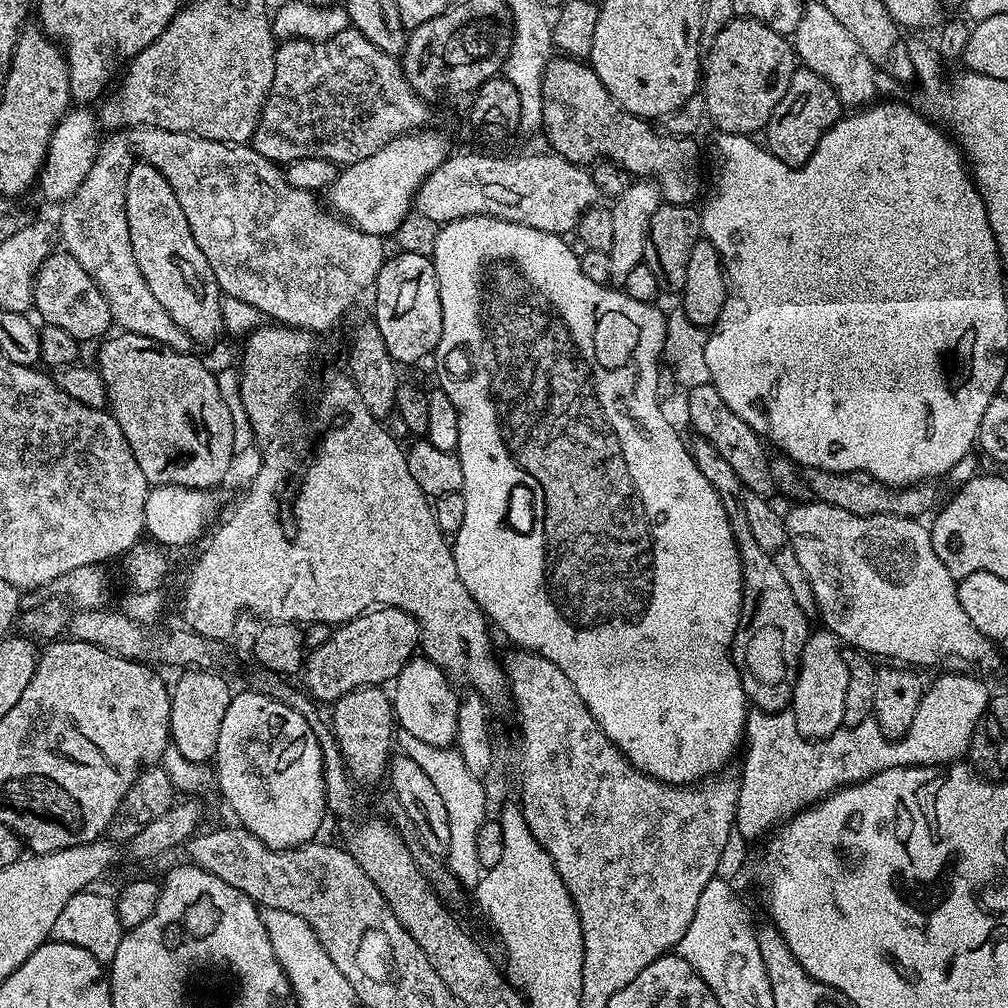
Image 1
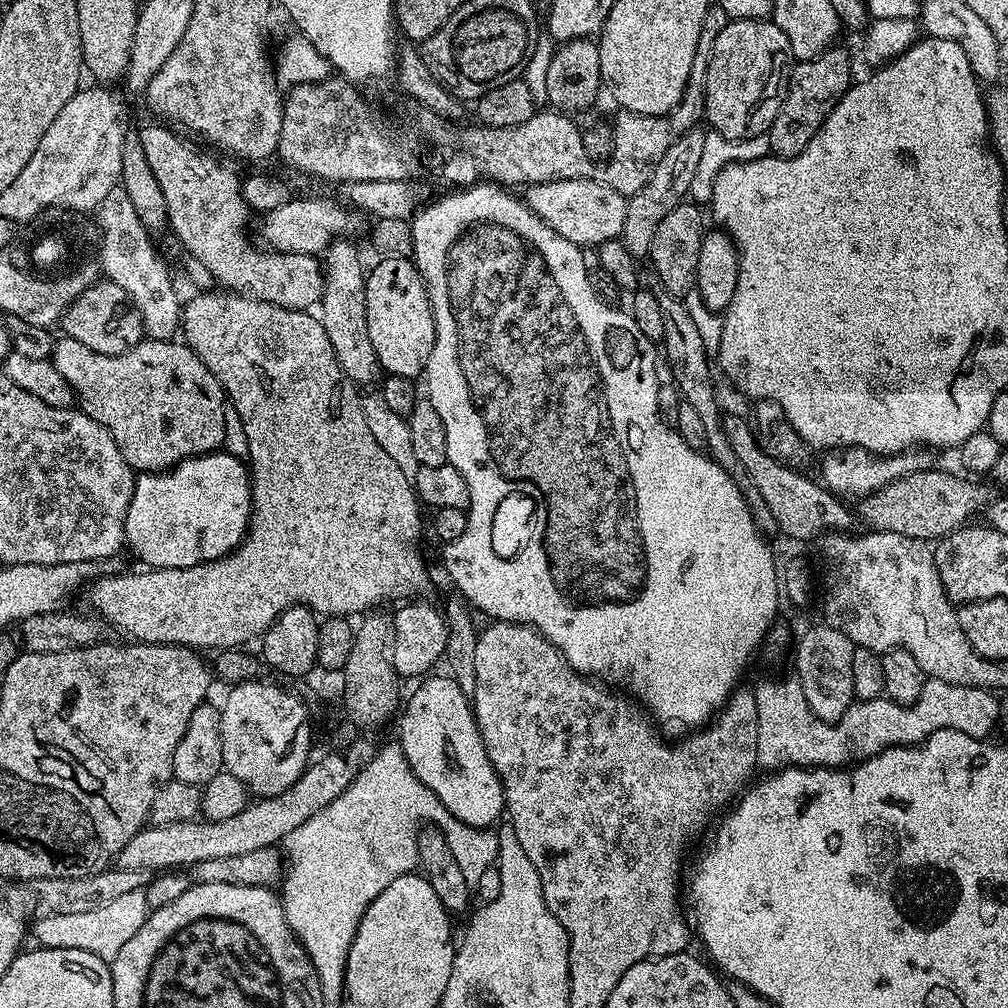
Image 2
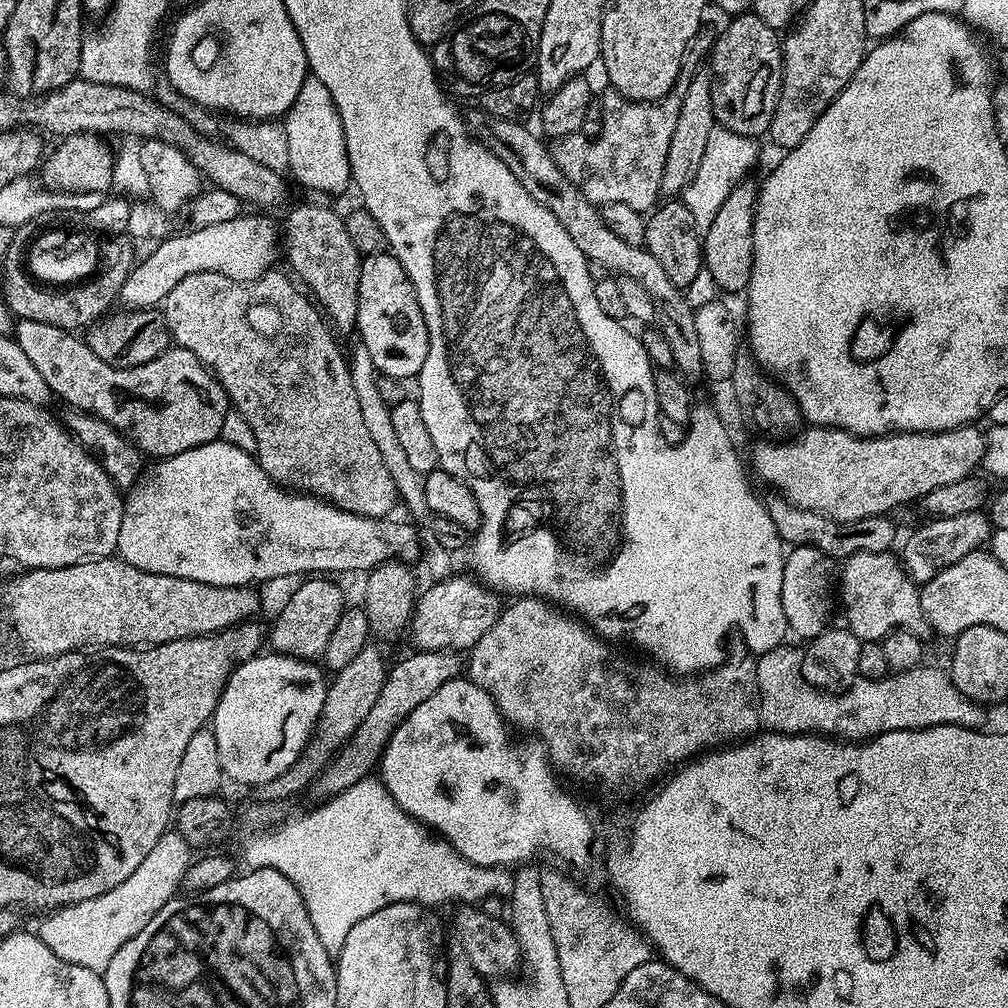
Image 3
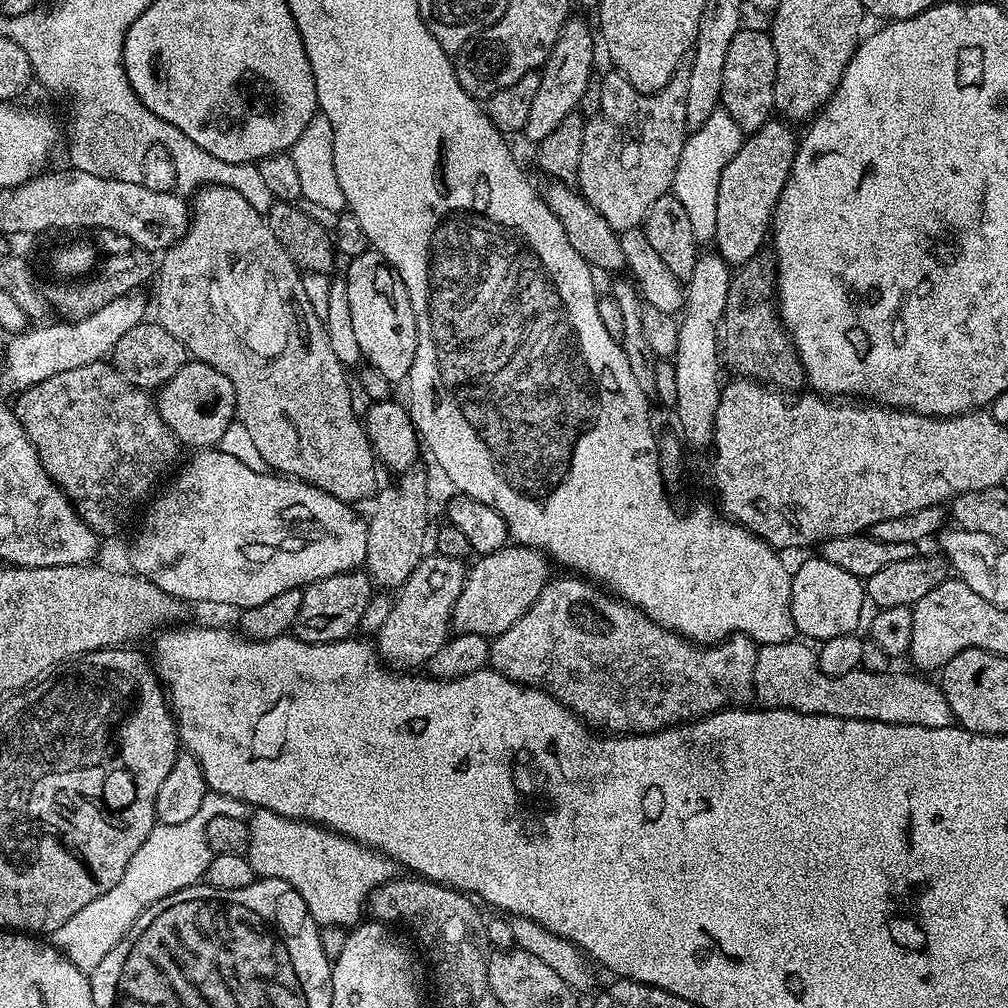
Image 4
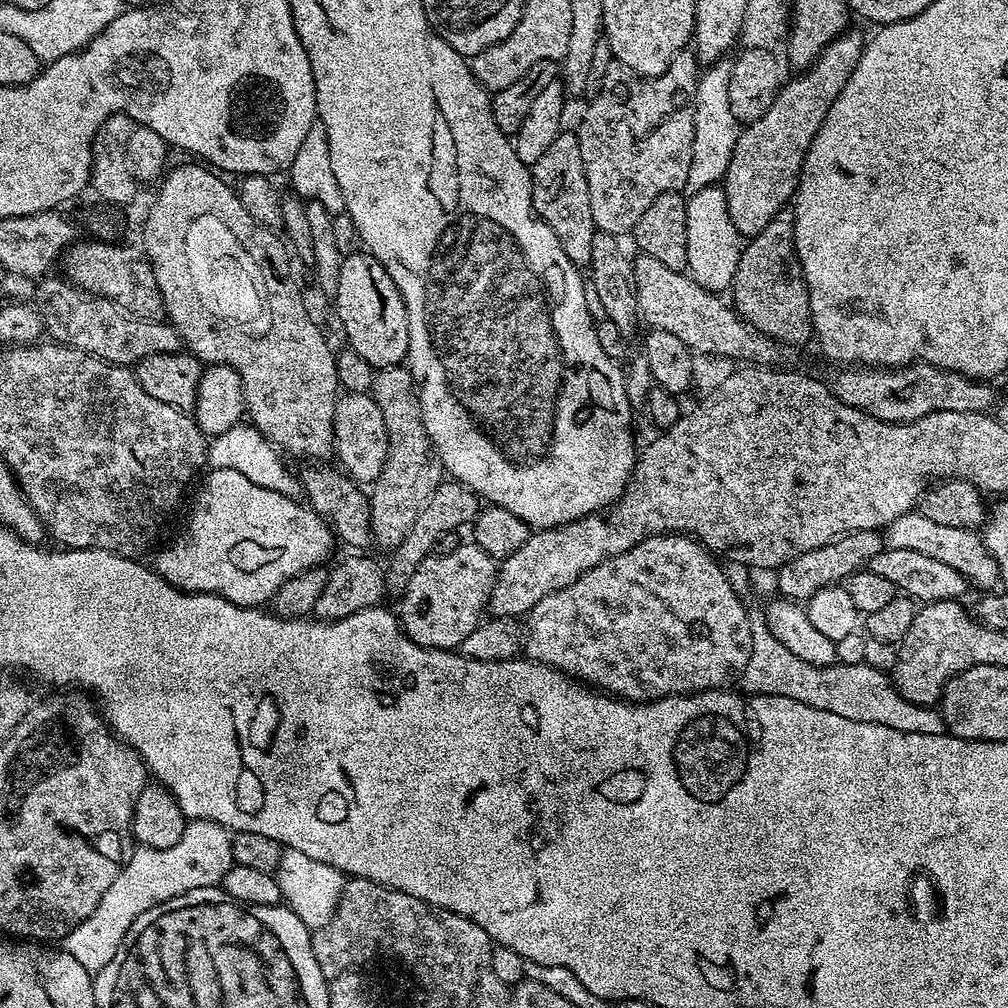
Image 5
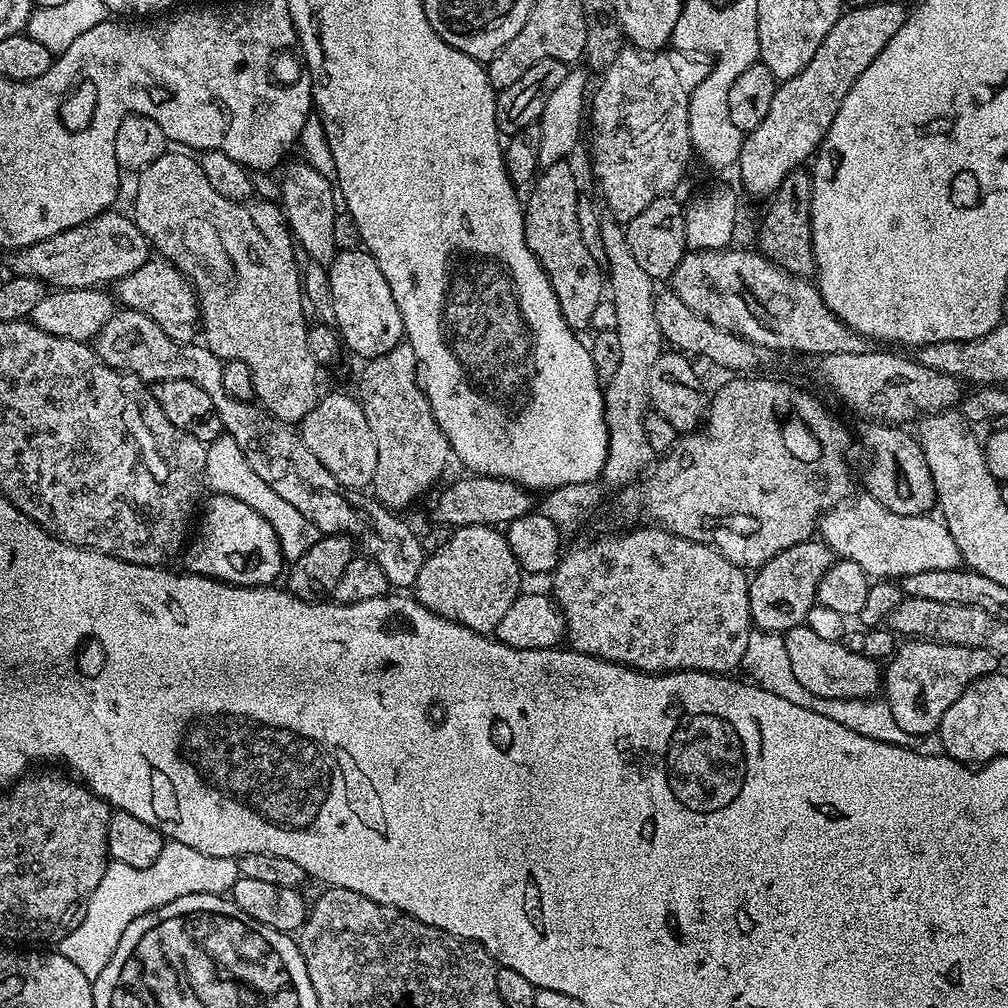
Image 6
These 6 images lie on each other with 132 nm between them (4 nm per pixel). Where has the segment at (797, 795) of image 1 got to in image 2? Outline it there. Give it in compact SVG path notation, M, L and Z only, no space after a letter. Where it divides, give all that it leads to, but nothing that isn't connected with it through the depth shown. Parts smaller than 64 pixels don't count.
M795 678L789 680L764 680L755 685L758 702L758 765L764 770L781 768L846 768L855 766L861 760L868 760L888 748L898 748L909 744L921 744L930 734L938 730L953 728L962 730L962 734L970 734L975 740L985 739L988 731L997 727L1000 718L1000 702L995 691L986 688L958 686L941 680L925 679L922 694L912 704L899 704L884 696L873 700L856 700L842 714L838 721L823 720L810 710L810 706L802 702L802 686Z

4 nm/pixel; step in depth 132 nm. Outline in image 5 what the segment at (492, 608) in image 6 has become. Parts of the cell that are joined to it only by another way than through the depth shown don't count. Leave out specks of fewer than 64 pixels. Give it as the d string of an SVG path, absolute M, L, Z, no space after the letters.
M462 542L450 554L430 555L414 570L410 586L399 597L400 627L414 642L427 648L459 649L485 615L488 599L494 590L498 562L475 542Z

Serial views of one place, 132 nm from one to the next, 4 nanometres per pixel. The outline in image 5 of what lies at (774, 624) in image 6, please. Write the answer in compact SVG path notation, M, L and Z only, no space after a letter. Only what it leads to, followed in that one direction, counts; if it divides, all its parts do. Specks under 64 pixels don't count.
M874 528L835 536L833 540L826 542L826 546L806 550L798 554L798 558L783 564L775 573L776 588L780 591L777 593L790 600L807 602L818 590L839 585L854 573L867 569L870 558L874 558L874 554L885 551L885 548L885 537Z

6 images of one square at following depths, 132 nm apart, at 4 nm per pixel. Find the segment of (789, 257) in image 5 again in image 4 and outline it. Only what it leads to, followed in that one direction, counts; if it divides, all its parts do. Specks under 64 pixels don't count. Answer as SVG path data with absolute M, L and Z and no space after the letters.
M761 250L750 262L732 272L730 294L726 294L726 310L718 335L723 367L727 371L729 368L733 377L755 380L785 394L799 393L805 387L806 373L800 352L780 318L776 258L771 251Z

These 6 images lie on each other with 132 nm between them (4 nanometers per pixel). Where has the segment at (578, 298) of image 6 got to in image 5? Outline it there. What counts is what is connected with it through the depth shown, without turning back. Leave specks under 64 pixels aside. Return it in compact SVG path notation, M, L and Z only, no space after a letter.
M562 130L538 162L530 165L532 173L532 205L537 216L562 242L562 250L578 266L591 262L591 243L598 231L594 214L590 214L590 190L586 186L586 170L582 166L582 146L575 131Z

